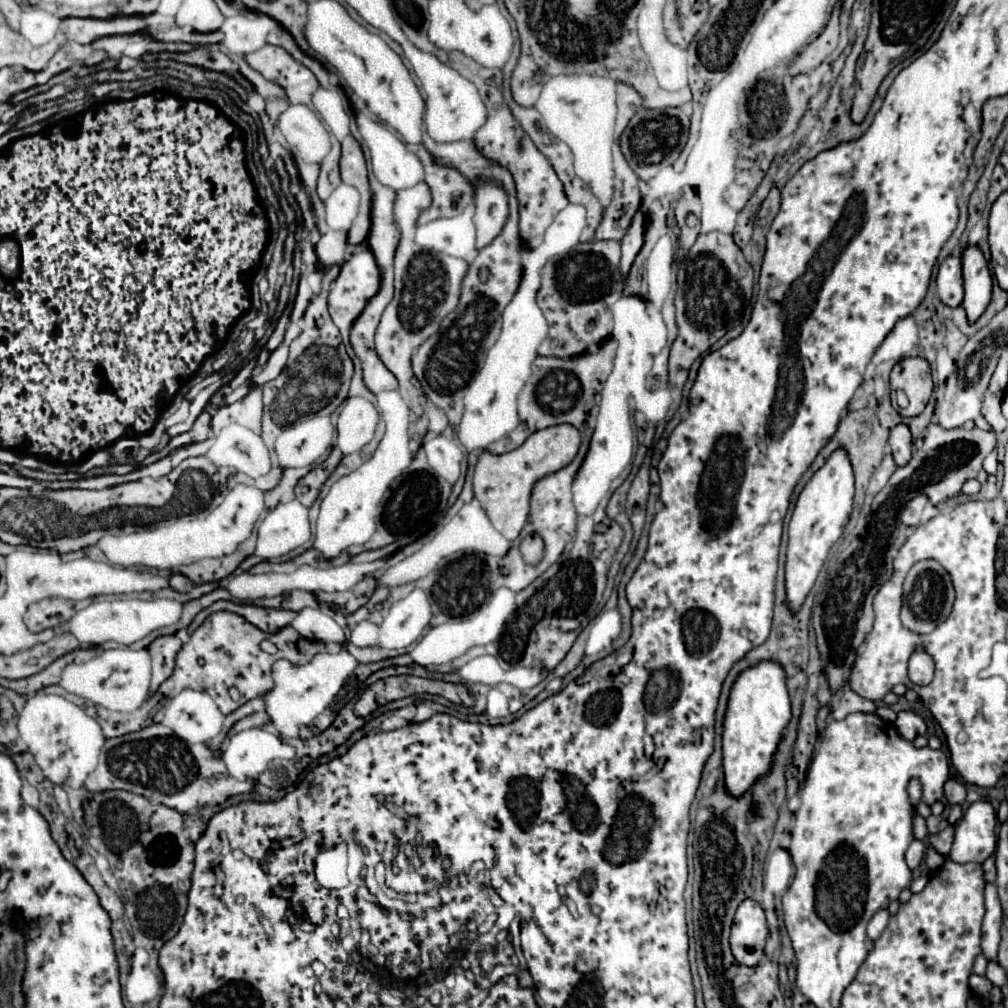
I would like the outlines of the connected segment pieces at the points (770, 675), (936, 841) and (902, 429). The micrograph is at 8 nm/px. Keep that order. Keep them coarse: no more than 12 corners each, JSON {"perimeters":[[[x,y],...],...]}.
{"perimeters":[[[785,673],[735,681],[723,727],[725,787],[741,797],[773,765],[791,721]],[[949,825],[937,835],[929,843],[943,857],[949,855],[955,829]],[[907,425],[891,431],[889,443],[897,467],[911,461],[911,431]]]}

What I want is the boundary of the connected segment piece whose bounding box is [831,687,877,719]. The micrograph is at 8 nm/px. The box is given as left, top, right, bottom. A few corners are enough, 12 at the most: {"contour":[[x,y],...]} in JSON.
{"contour":[[843,689],[831,711],[833,719],[849,713],[875,713],[875,703]]}

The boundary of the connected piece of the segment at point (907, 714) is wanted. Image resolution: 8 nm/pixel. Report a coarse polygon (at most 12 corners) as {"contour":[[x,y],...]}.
{"contour":[[911,711],[897,715],[895,727],[907,741],[927,731],[923,719]]}

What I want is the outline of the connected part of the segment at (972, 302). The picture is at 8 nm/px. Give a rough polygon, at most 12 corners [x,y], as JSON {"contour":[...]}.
{"contour":[[977,247],[963,251],[963,309],[969,323],[991,301],[991,273]]}

